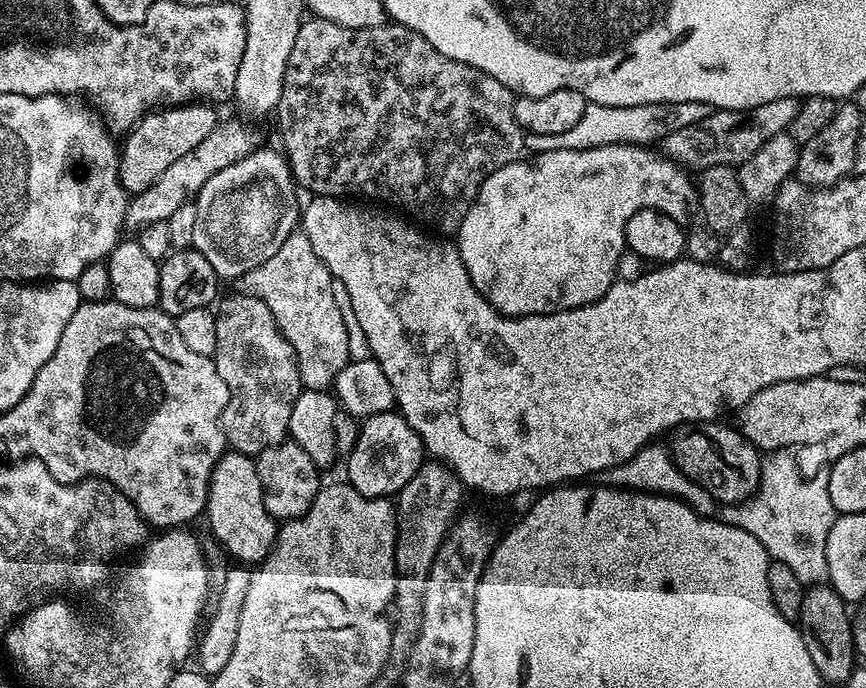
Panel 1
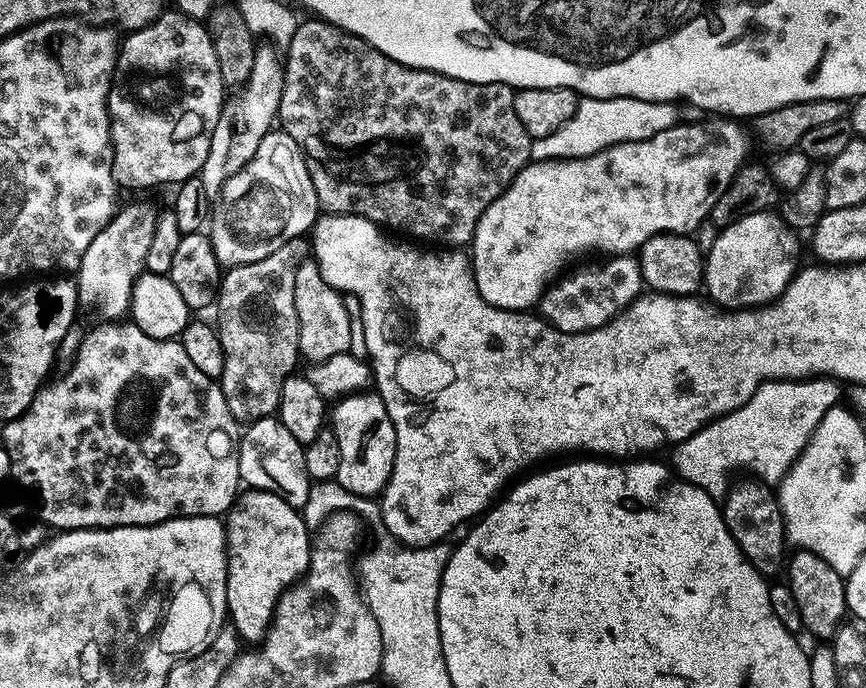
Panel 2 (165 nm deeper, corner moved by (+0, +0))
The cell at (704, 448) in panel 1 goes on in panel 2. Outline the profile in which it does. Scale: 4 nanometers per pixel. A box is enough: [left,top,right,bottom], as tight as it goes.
[722,478,786,578]

